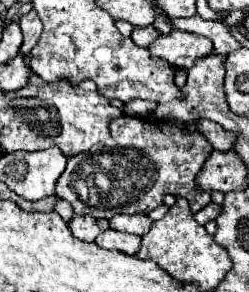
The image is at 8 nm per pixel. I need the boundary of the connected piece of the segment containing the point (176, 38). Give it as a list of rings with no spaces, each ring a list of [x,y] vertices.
[[[174,29],[170,35],[160,35],[148,51],[154,57],[168,61],[174,67],[190,69],[196,59],[206,57],[212,51],[212,41],[208,37],[200,37],[194,33]]]

